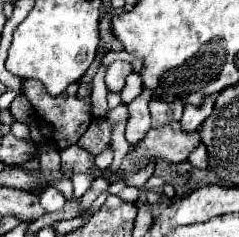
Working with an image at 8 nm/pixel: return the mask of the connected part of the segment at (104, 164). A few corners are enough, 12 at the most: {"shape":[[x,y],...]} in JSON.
{"shape":[[108,145],[95,157],[95,165],[105,170],[113,160],[113,150]]}

